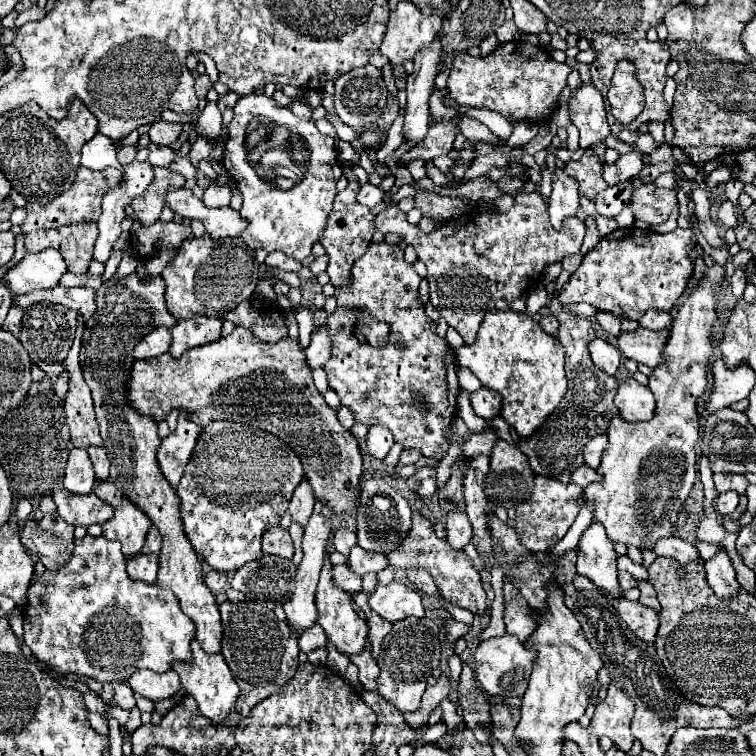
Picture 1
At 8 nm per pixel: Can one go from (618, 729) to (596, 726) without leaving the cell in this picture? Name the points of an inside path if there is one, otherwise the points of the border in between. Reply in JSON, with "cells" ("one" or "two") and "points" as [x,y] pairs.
{"cells":"one","points":[[617,730]]}

